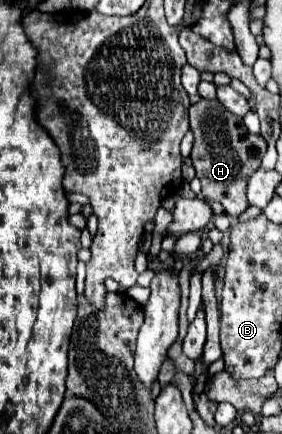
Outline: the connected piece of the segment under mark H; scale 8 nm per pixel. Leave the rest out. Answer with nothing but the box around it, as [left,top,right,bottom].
[188,99,266,217]

